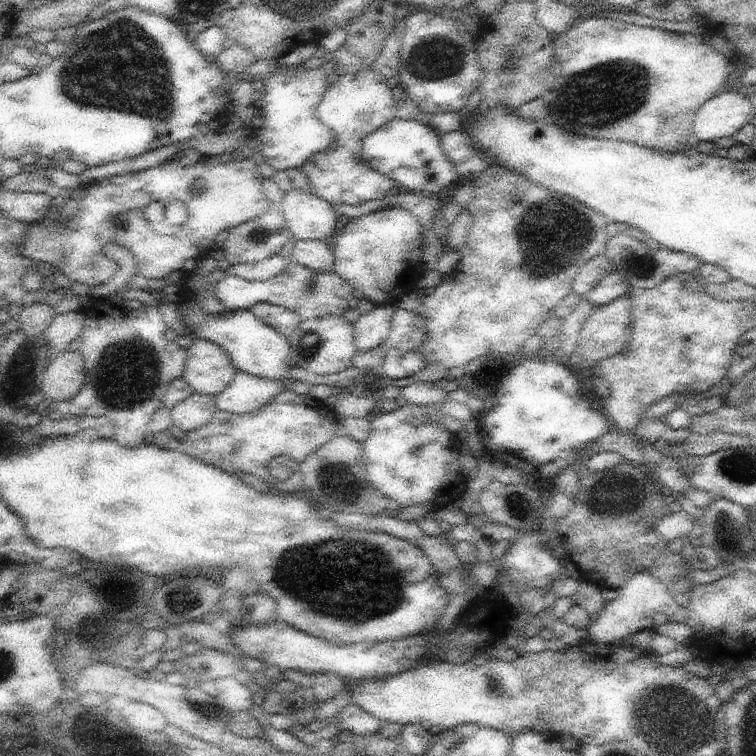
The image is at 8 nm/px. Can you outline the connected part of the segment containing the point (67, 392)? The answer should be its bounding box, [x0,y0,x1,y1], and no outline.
[41,350,86,402]

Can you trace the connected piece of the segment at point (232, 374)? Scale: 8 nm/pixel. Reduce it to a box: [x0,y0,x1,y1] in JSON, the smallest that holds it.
[183,337,238,397]

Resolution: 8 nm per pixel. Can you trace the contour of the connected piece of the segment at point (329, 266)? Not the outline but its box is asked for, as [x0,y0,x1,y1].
[291,239,335,272]

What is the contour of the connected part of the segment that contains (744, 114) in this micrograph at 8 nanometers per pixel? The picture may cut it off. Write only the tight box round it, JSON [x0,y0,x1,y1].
[694,89,755,143]

